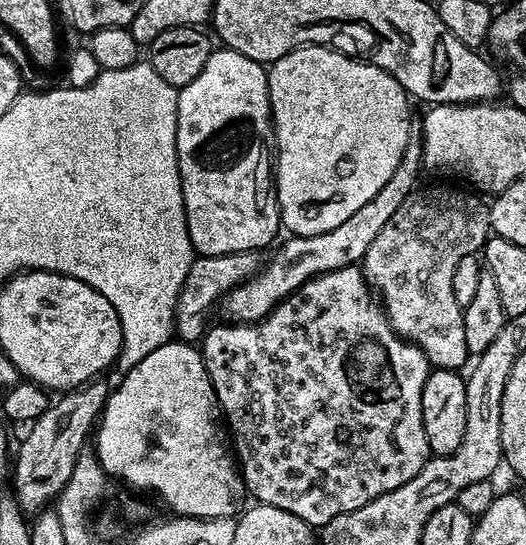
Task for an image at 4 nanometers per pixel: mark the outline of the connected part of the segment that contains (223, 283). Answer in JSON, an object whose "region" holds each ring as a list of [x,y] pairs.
{"region":[[[241,251],[231,255],[198,255],[188,269],[188,277],[184,277],[182,292],[178,304],[174,307],[174,330],[177,338],[183,343],[197,344],[208,330],[206,318],[210,310],[226,296],[233,287],[247,283],[257,275],[263,266],[263,256],[256,251]]]}

